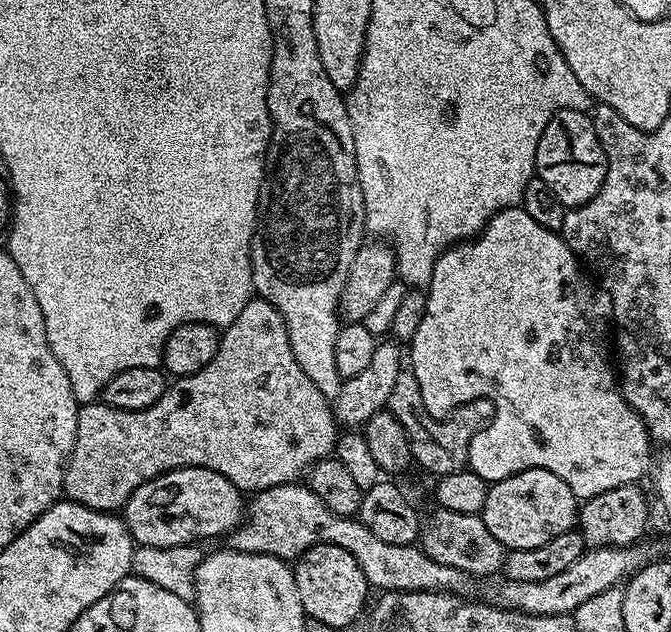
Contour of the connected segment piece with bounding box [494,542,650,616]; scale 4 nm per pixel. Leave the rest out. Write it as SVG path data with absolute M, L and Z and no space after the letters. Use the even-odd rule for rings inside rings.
M643 543L628 544L625 548L588 548L578 562L574 562L562 574L554 574L554 578L546 578L546 582L514 582L501 579L496 588L495 603L502 608L515 608L518 612L529 612L539 616L567 616L576 611L582 602L594 598L594 594L602 594L606 590L617 587L622 581L630 578L649 563L650 555Z

